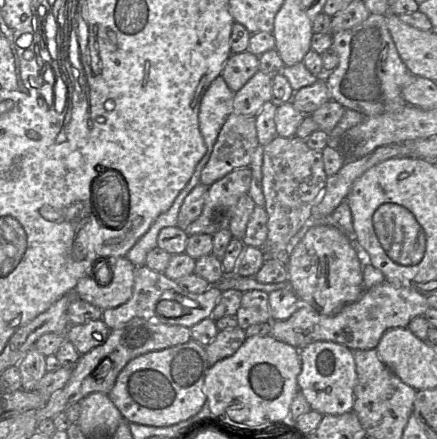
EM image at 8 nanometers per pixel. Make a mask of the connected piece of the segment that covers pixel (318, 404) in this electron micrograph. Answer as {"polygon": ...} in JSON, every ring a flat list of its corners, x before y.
{"polygon":[[317,341,300,349,300,357,301,372,297,384,311,409,323,416,353,411,357,372,352,350,339,343]]}

